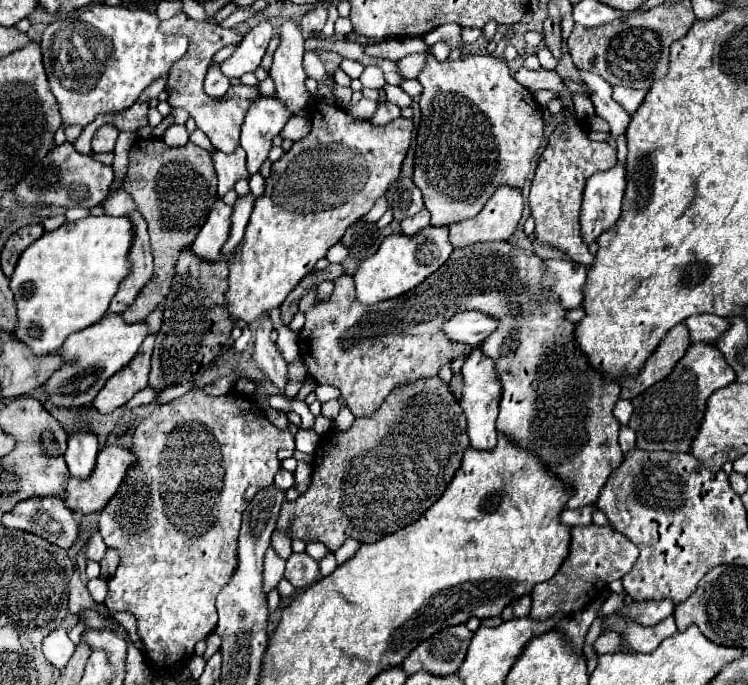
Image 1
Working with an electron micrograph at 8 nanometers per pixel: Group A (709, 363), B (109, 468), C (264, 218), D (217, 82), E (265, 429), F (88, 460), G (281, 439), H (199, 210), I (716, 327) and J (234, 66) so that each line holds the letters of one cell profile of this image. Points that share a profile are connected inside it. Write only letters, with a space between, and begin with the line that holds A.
A
B
C
D
E G
F
H
I
J

